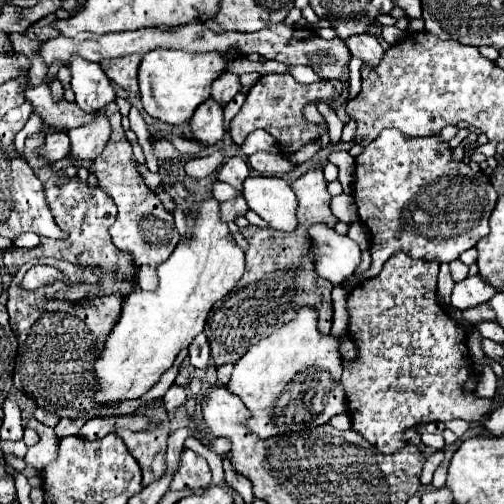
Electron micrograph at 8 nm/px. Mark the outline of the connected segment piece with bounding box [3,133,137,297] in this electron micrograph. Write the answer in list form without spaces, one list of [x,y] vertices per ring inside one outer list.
[[[35,133],[31,137],[25,139],[25,151],[23,157],[34,170],[36,175],[41,179],[43,187],[45,187],[45,195],[47,195],[47,205],[51,209],[51,215],[55,219],[55,223],[59,227],[65,227],[69,231],[69,239],[65,241],[55,241],[55,239],[45,239],[43,245],[35,247],[35,249],[25,249],[11,247],[3,253],[3,261],[9,273],[17,273],[17,269],[21,265],[31,261],[35,257],[55,257],[55,259],[65,259],[69,263],[75,265],[83,265],[83,267],[99,267],[101,269],[101,283],[107,291],[107,295],[123,295],[127,297],[133,289],[131,283],[135,281],[137,269],[133,265],[133,261],[125,259],[129,257],[127,253],[123,253],[121,249],[117,249],[111,241],[109,235],[109,227],[113,225],[115,217],[117,217],[117,207],[113,203],[113,199],[101,191],[99,187],[91,189],[85,181],[79,181],[79,177],[71,177],[67,183],[57,185],[55,173],[49,167],[49,161],[41,156],[45,137],[41,133]]]

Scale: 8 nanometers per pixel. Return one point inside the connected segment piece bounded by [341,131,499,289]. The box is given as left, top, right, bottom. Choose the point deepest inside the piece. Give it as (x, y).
(414, 197)

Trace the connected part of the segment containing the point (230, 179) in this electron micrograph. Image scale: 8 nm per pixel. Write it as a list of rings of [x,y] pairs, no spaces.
[[[231,157],[219,171],[217,171],[217,179],[223,183],[229,183],[235,189],[243,189],[243,181],[249,177],[249,169],[245,167],[245,161],[241,157]]]

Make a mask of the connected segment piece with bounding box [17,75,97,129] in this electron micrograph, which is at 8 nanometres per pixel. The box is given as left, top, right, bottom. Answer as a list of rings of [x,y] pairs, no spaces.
[[[21,75],[17,81],[21,83],[21,91],[25,93],[27,101],[33,103],[35,113],[41,115],[41,119],[45,121],[45,125],[73,129],[73,127],[91,123],[91,121],[97,117],[97,113],[89,115],[89,113],[81,111],[75,103],[67,103],[67,101],[55,103],[55,101],[51,99],[51,89],[49,89],[49,85],[45,85],[45,83],[39,85],[39,87],[31,87],[27,75]]]

